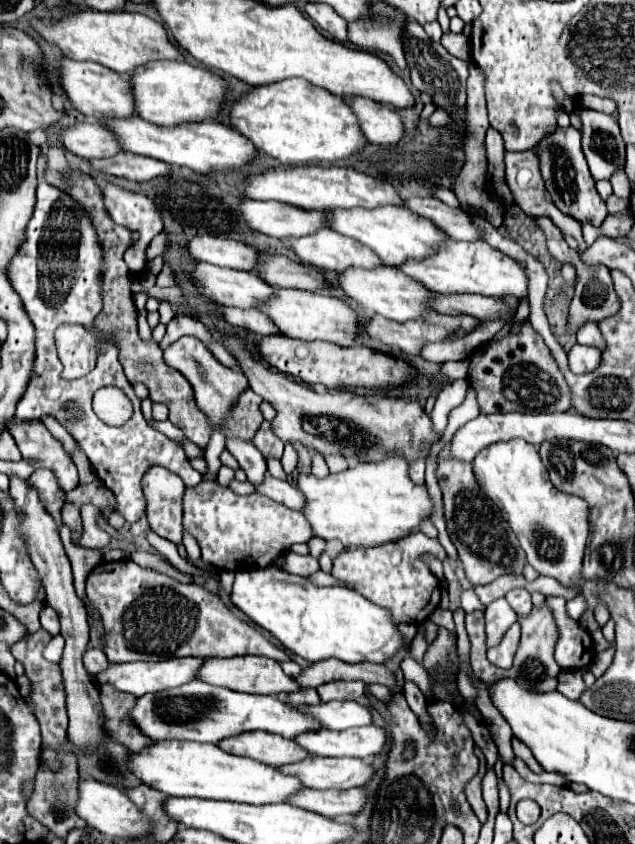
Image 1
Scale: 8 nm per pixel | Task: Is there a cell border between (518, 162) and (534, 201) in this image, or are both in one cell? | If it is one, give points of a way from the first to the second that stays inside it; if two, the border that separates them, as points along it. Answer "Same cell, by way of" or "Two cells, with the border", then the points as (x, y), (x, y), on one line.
Same cell, by way of (534, 169), (534, 181)

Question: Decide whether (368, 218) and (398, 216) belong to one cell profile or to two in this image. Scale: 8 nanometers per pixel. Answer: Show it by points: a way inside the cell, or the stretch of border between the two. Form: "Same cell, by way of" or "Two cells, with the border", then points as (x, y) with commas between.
Same cell, by way of (383, 216)

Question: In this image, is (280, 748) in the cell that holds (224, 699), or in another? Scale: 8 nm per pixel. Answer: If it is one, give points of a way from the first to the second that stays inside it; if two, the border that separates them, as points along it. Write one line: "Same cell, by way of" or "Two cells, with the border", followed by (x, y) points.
Two cells, with the border (218, 744), (222, 739), (226, 739), (226, 737), (248, 731), (267, 731), (268, 733), (275, 733), (286, 739), (293, 740)

